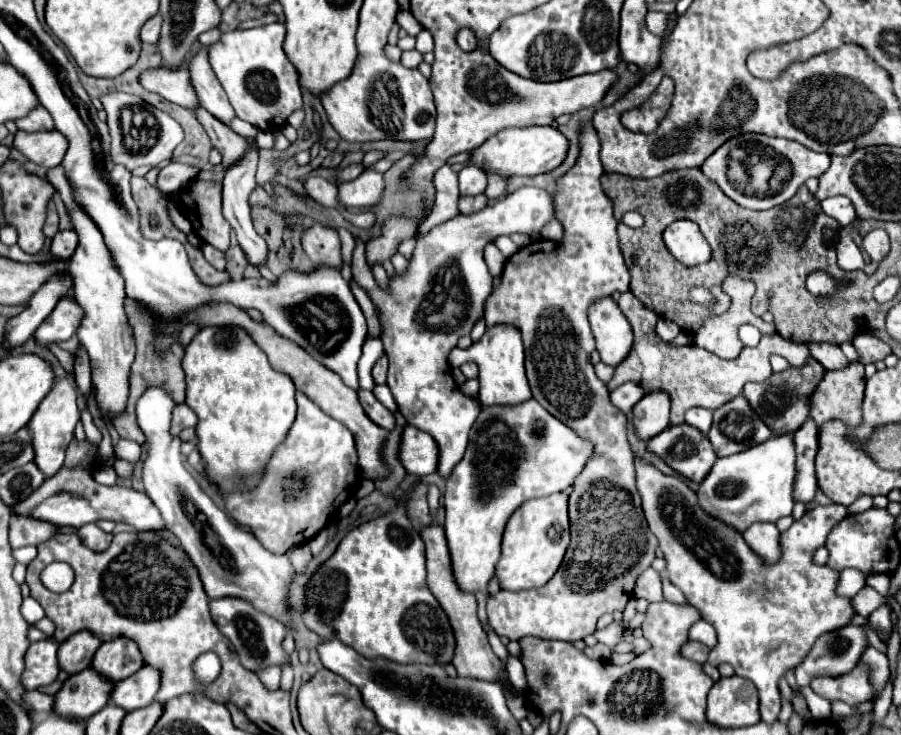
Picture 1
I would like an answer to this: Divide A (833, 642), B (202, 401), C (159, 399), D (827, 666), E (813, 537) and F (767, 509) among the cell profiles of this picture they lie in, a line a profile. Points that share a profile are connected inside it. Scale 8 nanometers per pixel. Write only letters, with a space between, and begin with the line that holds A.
A D
B
C
E
F

